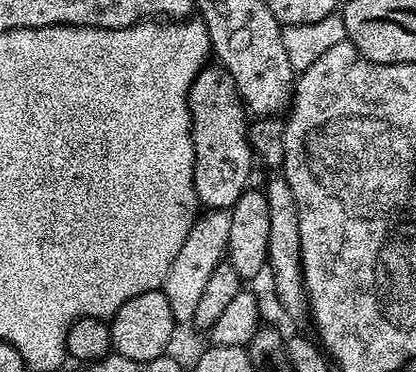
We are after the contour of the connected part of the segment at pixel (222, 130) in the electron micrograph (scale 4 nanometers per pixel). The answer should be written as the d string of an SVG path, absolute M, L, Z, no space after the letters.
M207 63L196 75L190 88L190 138L194 140L194 186L199 202L210 211L229 211L234 208L236 199L247 188L246 180L250 169L246 164L252 161L252 150L248 136L248 110L238 94L236 83L227 69L221 64Z

